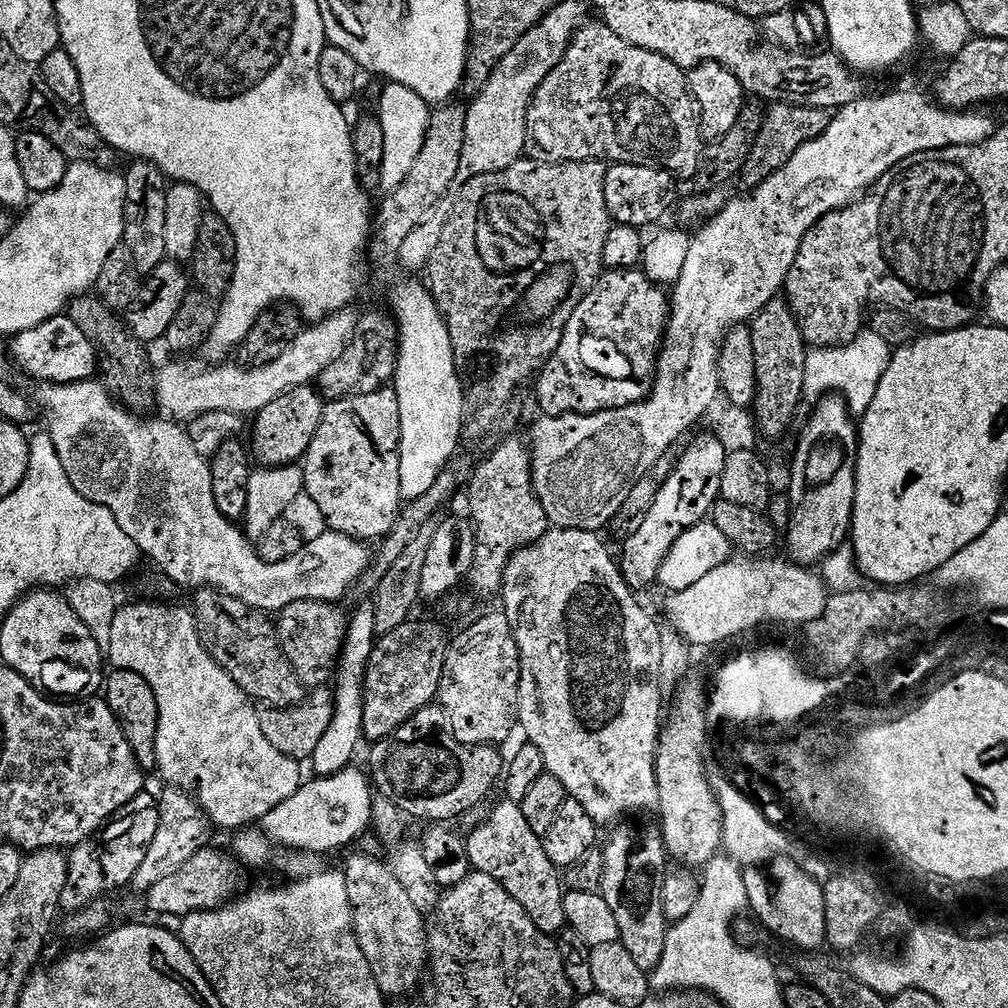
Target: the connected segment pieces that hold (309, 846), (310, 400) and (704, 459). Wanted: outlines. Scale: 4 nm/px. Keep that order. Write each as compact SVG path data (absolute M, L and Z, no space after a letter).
M349 766L333 776L312 778L309 784L308 781L301 783L300 789L293 796L286 798L286 802L282 802L274 810L270 810L270 814L264 816L262 831L281 849L297 848L300 852L320 852L324 844L328 844L329 850L336 852L339 848L354 843L364 831L369 831L373 823L374 798L372 802L372 796L374 797L374 788L369 777L365 773L363 776L356 766Z
M312 386L292 389L288 393L282 394L280 398L275 399L274 402L271 402L270 405L266 406L265 409L262 409L261 412L258 412L254 416L254 421L256 421L256 425L254 425L252 428L252 442L250 441L251 455L255 457L256 460L257 458L260 459L261 461L259 463L261 465L264 465L270 468L282 467L284 465L295 465L297 462L303 461L304 455L307 452L307 448L310 446L311 439L314 438L314 434L317 433L319 424L323 420L325 405L326 405L325 398L323 398L320 392L317 391L317 389Z
M704 432L704 435L698 437L685 450L681 458L679 456L675 468L668 478L667 485L671 487L678 486L681 482L706 482L706 494L699 492L696 488L682 493L681 496L671 488L657 494L646 520L648 530L650 528L651 532L655 534L657 542L662 545L662 548L671 547L681 533L696 523L702 522L709 515L712 505L719 499L721 480L727 461L727 450L722 446L722 442L710 432Z

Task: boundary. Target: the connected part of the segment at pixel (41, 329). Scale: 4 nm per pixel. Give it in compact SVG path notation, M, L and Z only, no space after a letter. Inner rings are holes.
M61 314L34 326L25 332L11 337L10 356L24 372L29 372L36 380L45 380L45 385L80 384L94 377L98 372L98 355L95 345L86 338L82 330L71 320L68 314Z

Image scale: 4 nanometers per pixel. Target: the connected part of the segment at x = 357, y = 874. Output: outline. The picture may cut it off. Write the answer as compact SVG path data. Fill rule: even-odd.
M352 856L342 868L346 878L355 934L373 970L380 991L388 998L412 994L426 976L426 920L383 859Z

